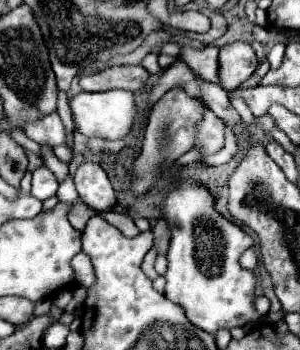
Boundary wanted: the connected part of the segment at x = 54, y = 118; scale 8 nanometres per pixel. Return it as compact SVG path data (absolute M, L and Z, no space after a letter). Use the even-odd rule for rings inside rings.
M57 112L49 114L47 118L41 118L39 122L27 124L23 128L23 132L31 140L35 140L39 144L47 144L51 148L67 144L67 130L65 130L65 126L63 126L63 122L61 122L61 118L59 118Z

